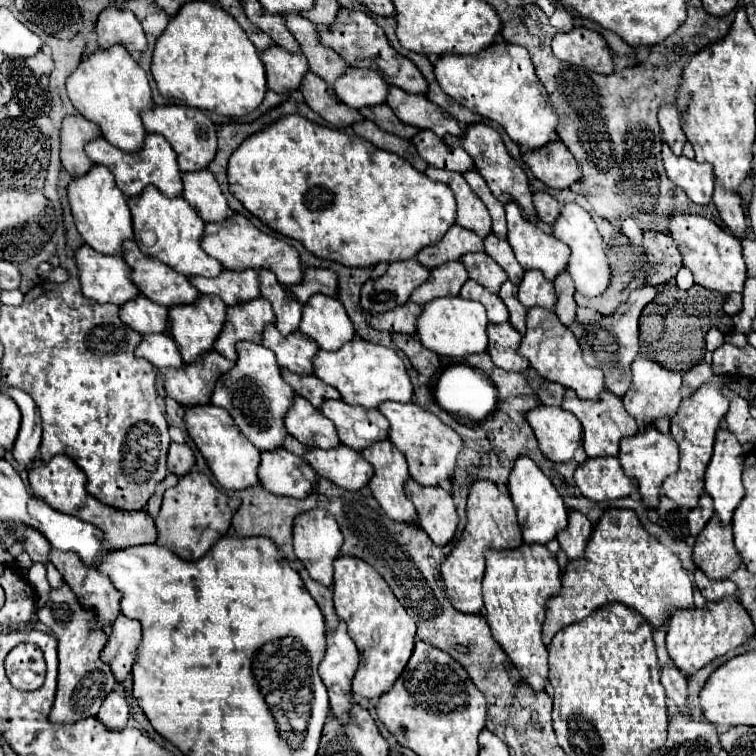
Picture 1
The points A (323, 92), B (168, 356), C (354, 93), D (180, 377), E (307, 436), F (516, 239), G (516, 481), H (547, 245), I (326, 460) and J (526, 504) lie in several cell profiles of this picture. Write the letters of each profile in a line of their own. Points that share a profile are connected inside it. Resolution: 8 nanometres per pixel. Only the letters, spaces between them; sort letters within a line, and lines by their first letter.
A
B
C
D
E
F H
G J
I

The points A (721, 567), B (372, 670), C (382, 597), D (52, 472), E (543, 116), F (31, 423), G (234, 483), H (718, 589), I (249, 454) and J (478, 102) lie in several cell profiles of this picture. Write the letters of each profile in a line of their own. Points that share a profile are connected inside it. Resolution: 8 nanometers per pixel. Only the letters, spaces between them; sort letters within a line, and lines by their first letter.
A
B C
D
E J
F
G I
H

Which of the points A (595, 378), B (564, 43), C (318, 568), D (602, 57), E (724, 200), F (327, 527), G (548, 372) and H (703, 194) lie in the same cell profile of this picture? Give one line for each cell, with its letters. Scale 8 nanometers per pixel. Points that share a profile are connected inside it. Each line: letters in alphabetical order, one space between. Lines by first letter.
A G
B D
C F
E
H

